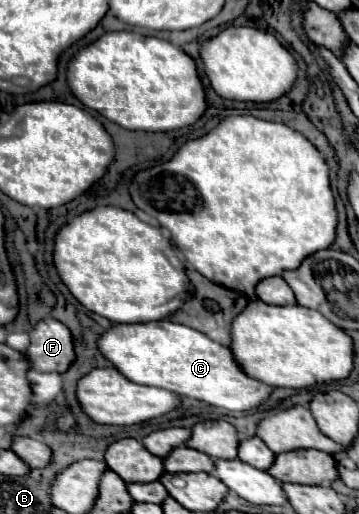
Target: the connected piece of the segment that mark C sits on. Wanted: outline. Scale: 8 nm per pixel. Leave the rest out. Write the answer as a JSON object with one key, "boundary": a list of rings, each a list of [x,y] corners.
{"boundary":[[[171,320],[113,326],[99,338],[99,350],[123,376],[137,384],[165,388],[233,412],[257,410],[265,406],[273,392],[273,386],[243,372],[229,346]]]}

